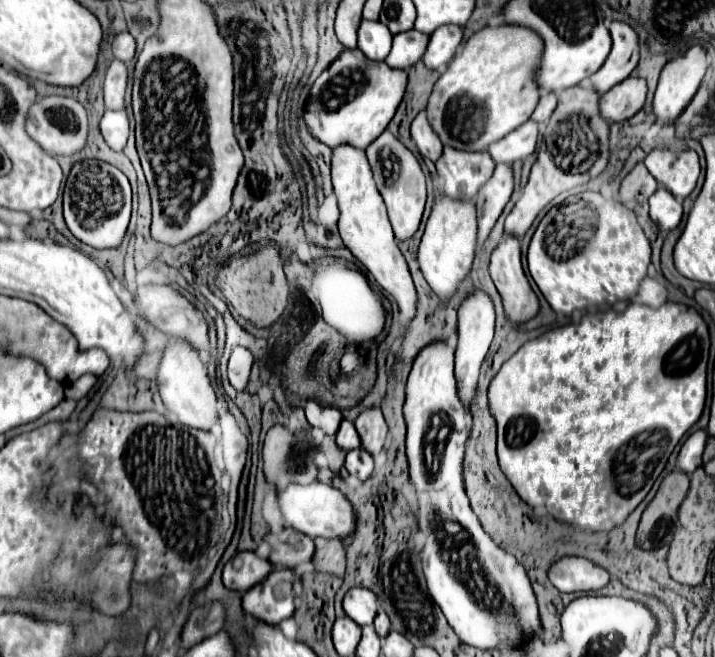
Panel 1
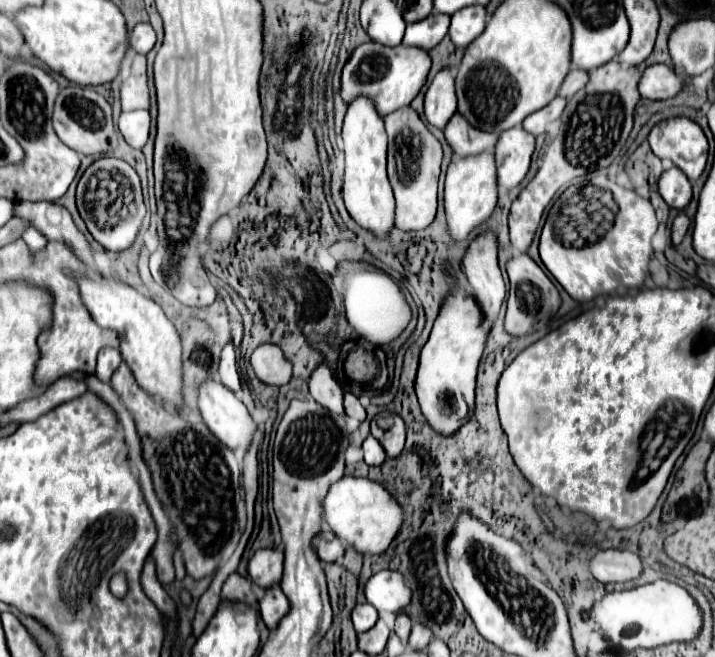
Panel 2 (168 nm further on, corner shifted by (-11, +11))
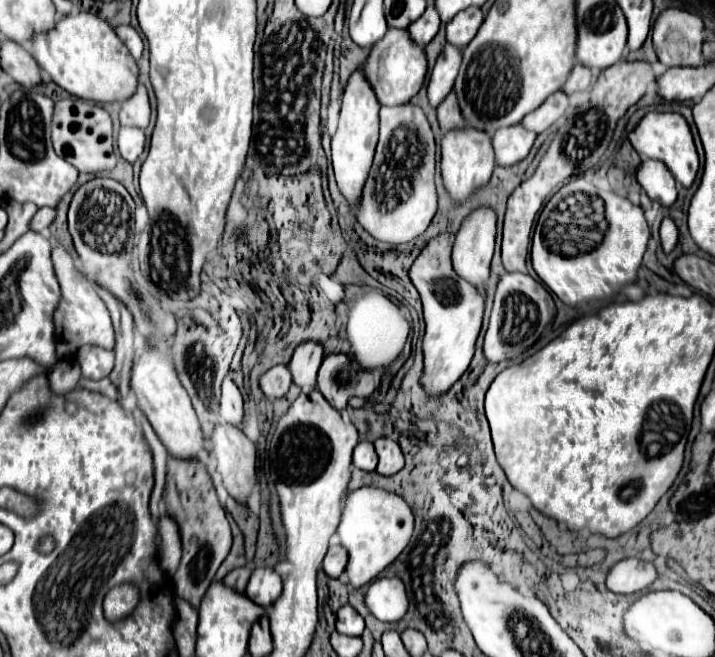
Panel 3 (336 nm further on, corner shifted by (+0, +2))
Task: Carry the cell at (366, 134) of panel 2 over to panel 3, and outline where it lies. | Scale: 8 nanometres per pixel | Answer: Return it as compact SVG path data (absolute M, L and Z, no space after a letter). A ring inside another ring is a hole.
M357 68L345 86L343 94L343 106L341 106L341 116L339 116L339 126L337 132L331 138L331 152L333 152L333 170L335 178L339 184L341 194L347 198L349 206L353 208L357 198L361 196L361 188L367 180L375 146L377 146L377 136L379 136L379 102L377 96L373 94L373 88L369 86L365 74L361 74L361 68Z

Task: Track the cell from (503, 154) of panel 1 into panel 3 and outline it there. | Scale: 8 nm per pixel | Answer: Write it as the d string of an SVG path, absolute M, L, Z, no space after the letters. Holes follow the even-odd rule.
M557 90L537 110L529 112L529 116L523 118L523 126L541 134L543 130L547 130L553 122L557 122L565 114L567 106L569 106L567 94L563 90Z

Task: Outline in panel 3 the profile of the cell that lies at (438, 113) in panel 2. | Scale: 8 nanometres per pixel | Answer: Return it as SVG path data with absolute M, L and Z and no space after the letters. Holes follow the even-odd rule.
M447 42L431 72L431 80L429 80L429 88L427 88L431 106L437 108L437 104L445 98L445 94L449 94L449 90L453 88L453 82L457 78L459 66L461 66L461 48Z

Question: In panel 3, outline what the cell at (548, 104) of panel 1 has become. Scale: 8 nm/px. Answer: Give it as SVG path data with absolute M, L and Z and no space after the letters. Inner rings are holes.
M575 64L569 80L565 82L563 86L563 92L567 94L573 94L573 92L581 92L581 90L587 90L593 82L593 74L587 66L581 66L581 64Z

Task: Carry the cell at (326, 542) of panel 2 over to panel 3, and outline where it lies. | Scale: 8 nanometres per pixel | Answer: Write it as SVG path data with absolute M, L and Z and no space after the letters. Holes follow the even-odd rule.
M331 546L325 560L323 570L329 578L339 578L345 572L345 562L349 560L349 554L345 554L343 546Z

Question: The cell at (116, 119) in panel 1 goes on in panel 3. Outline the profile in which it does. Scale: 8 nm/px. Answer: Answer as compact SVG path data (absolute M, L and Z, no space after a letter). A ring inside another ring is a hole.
M121 128L117 146L119 146L121 156L133 164L145 150L143 148L143 132L139 128Z

